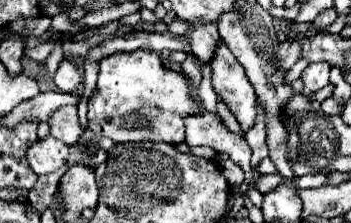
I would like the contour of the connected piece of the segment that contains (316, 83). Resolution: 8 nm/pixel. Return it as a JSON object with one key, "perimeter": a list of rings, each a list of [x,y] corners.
{"perimeter":[[[309,63],[309,67],[301,73],[303,89],[301,95],[311,99],[311,95],[325,85],[329,85],[329,65],[327,63]]]}

